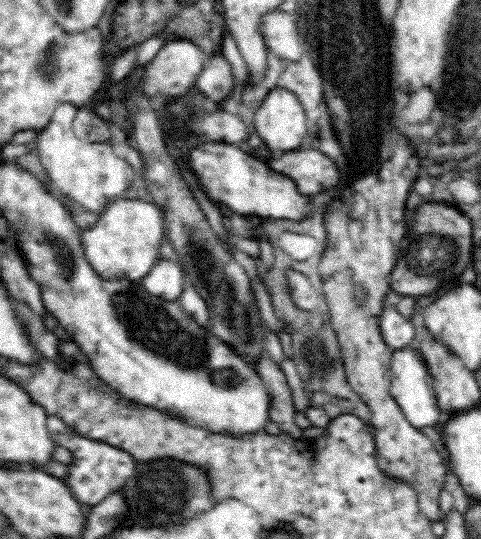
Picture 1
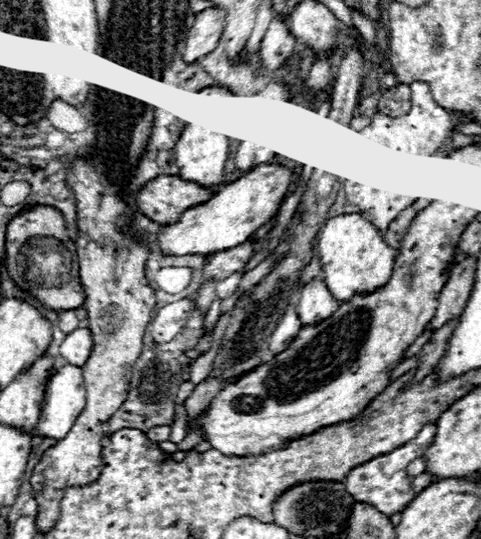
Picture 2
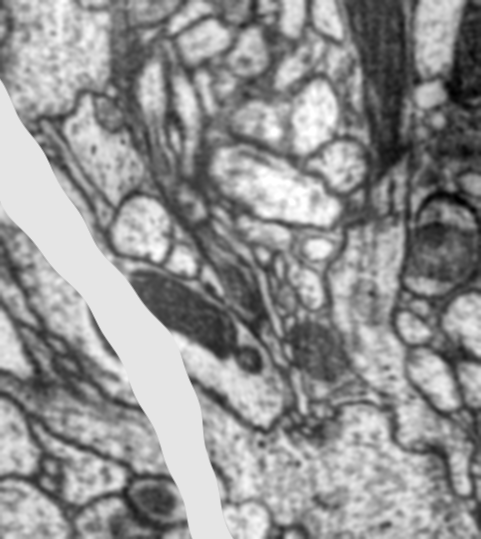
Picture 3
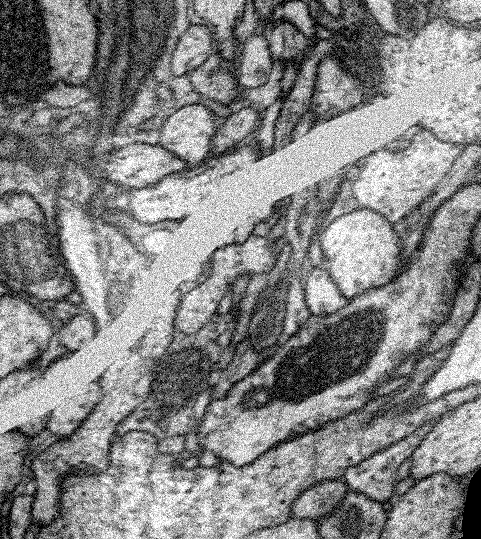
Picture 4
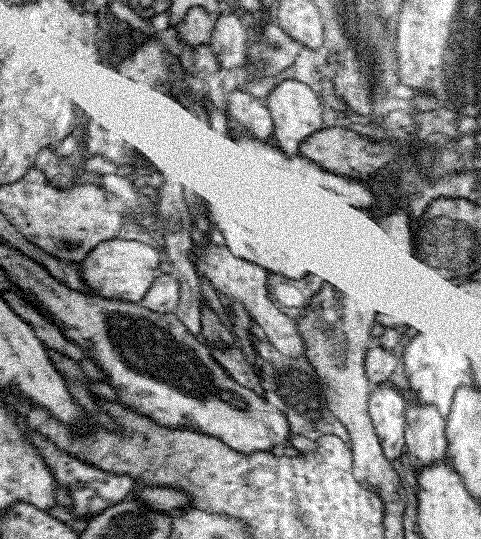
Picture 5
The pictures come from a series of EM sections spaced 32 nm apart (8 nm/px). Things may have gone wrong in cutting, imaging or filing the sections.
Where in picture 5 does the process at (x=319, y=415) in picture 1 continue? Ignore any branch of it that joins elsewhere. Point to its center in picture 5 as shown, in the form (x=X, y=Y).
(x=302, y=444)

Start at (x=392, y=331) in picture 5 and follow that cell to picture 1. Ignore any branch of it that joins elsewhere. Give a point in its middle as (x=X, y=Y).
(x=406, y=306)

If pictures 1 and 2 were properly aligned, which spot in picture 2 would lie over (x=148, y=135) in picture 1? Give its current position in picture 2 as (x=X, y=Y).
(x=344, y=102)

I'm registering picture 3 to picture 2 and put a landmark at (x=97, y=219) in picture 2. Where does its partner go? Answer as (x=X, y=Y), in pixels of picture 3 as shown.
(x=391, y=201)

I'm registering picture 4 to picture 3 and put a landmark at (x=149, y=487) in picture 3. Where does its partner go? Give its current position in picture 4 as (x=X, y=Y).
(x=333, y=487)

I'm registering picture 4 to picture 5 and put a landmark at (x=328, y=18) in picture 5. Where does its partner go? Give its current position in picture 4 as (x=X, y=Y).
(x=165, y=47)

